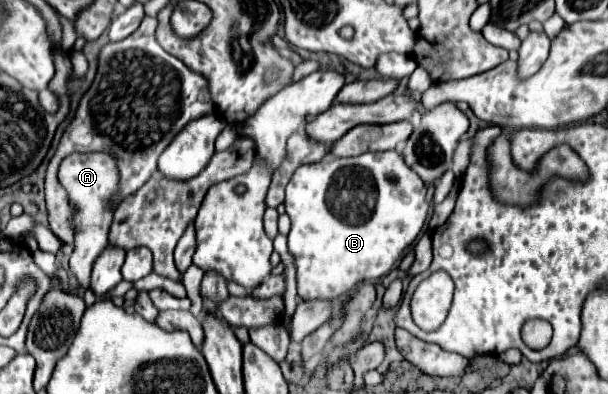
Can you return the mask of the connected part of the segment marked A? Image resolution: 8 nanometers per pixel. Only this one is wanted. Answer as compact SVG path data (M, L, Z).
M72 153L68 155L58 171L58 179L62 187L70 193L70 203L78 207L76 213L76 223L78 223L78 233L76 233L76 243L74 243L74 253L70 255L70 273L76 277L78 285L82 289L90 289L90 273L94 261L100 257L102 249L108 245L108 229L112 221L112 211L106 209L110 201L110 195L118 189L118 169L114 157L108 153Z

